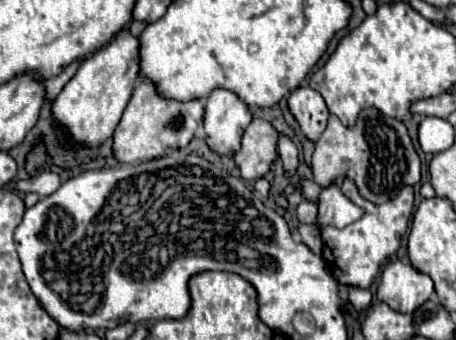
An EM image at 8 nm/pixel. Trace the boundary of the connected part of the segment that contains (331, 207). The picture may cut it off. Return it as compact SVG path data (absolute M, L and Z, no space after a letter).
M331 184L321 190L317 208L319 208L319 214L315 220L317 228L321 226L345 228L363 216L363 210L355 206L351 200L347 200L337 184Z

